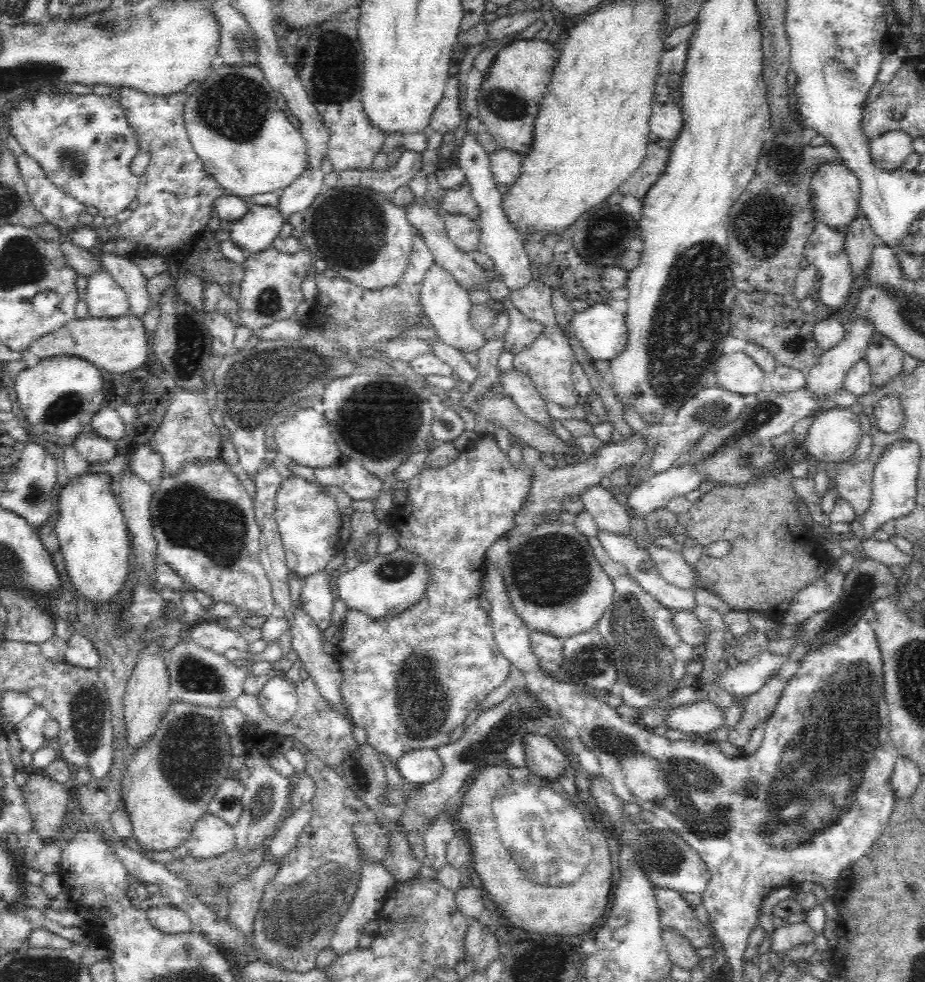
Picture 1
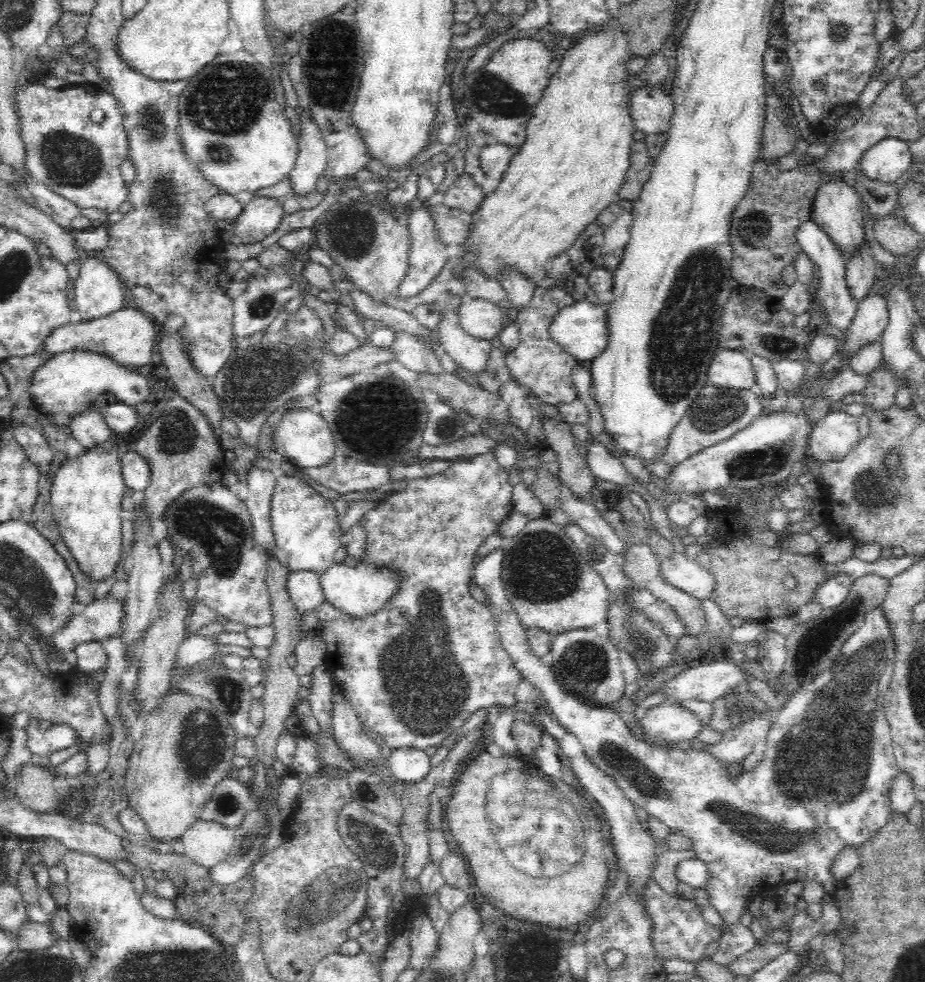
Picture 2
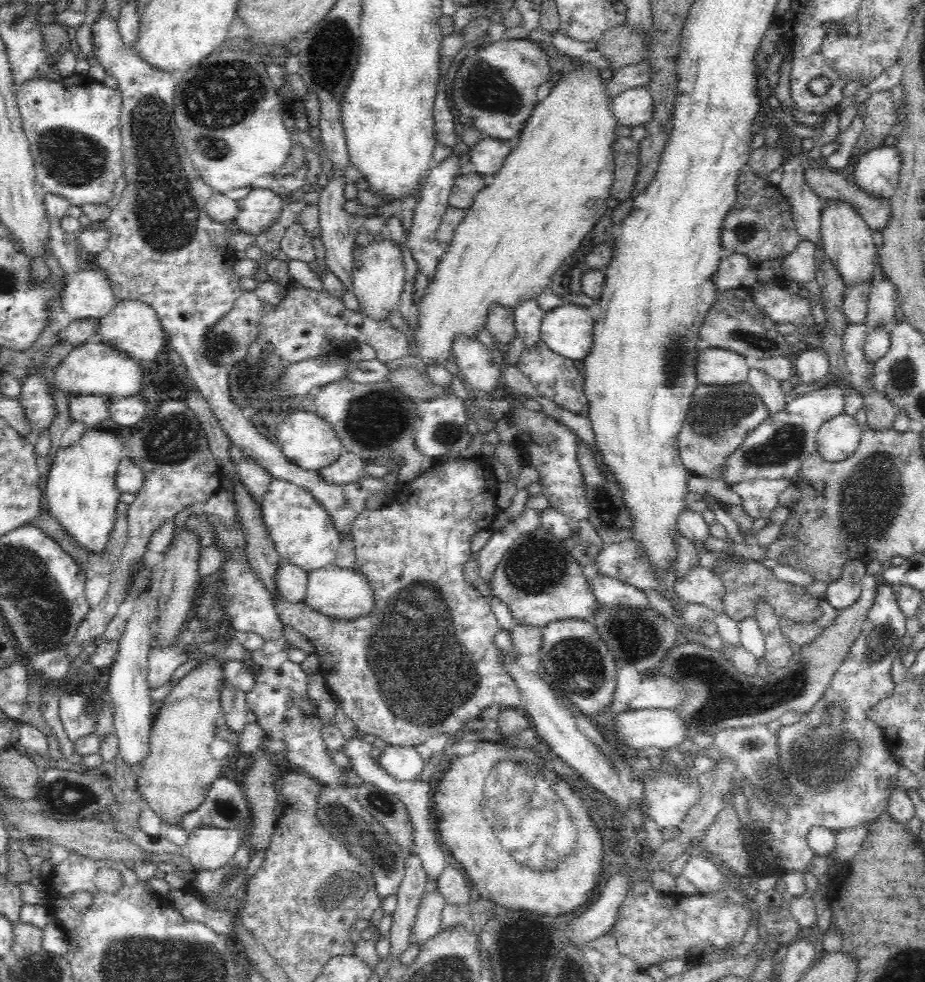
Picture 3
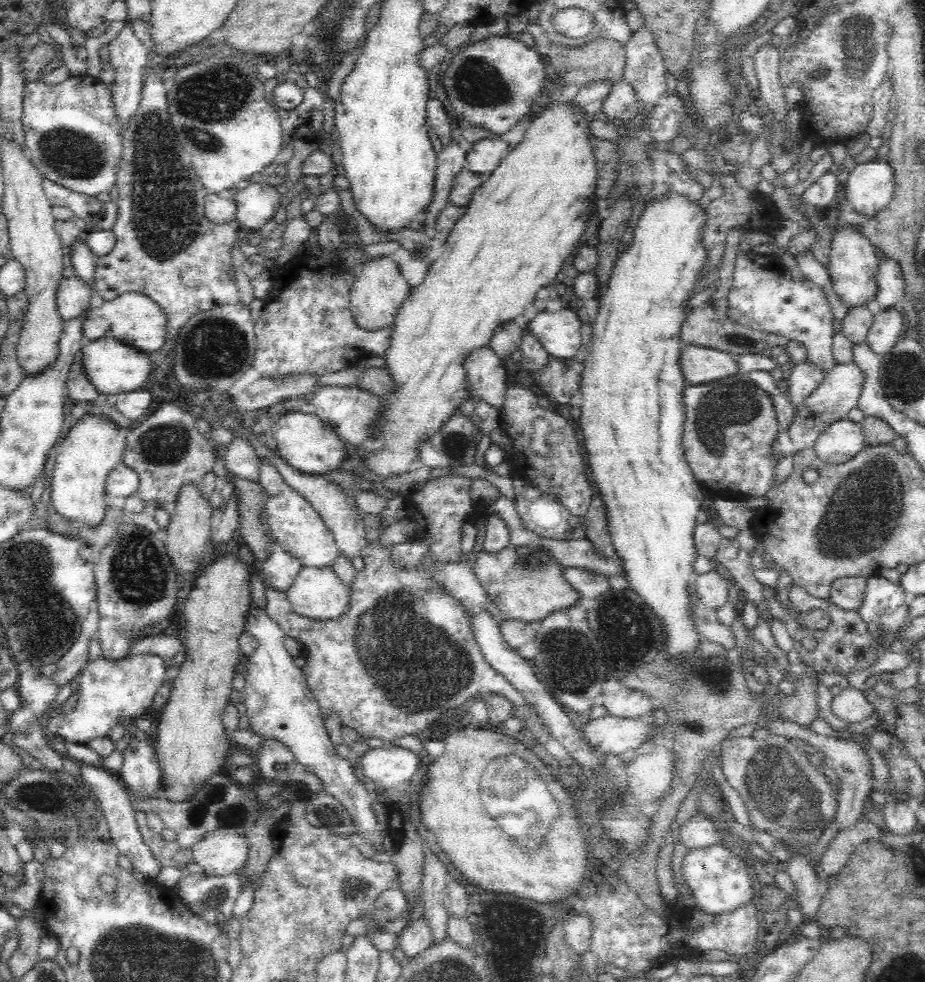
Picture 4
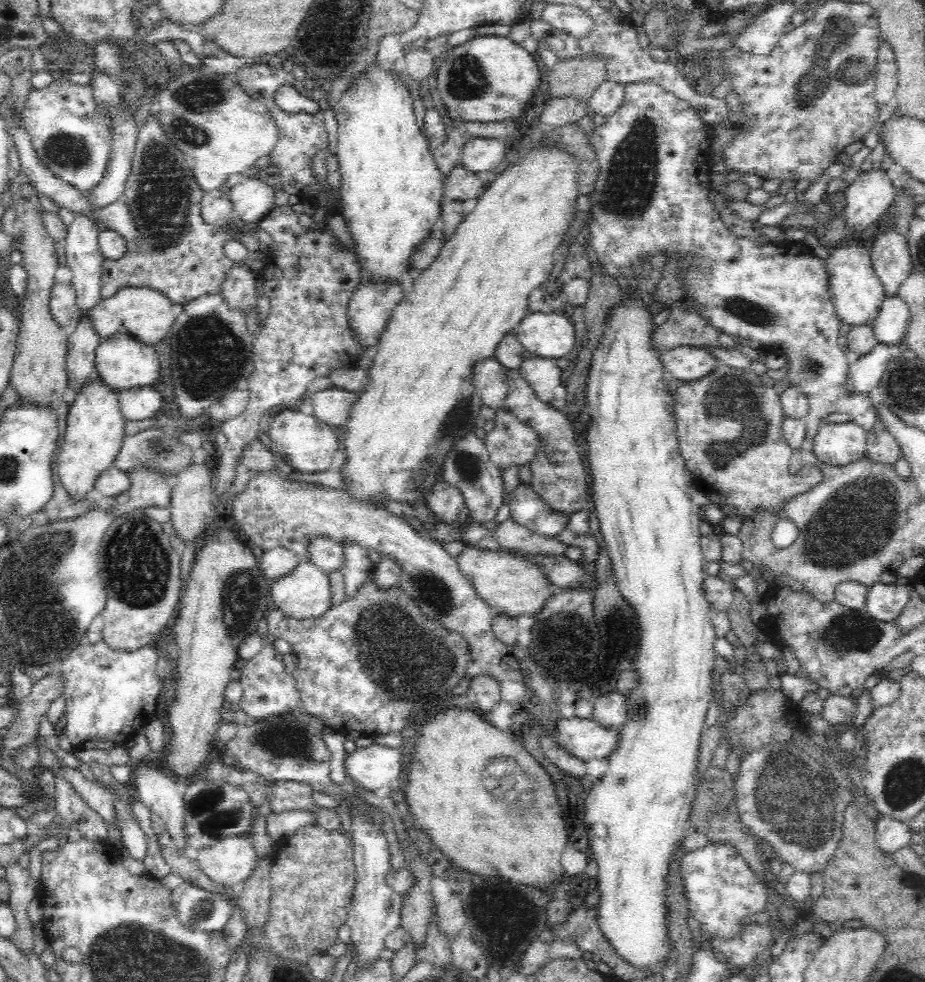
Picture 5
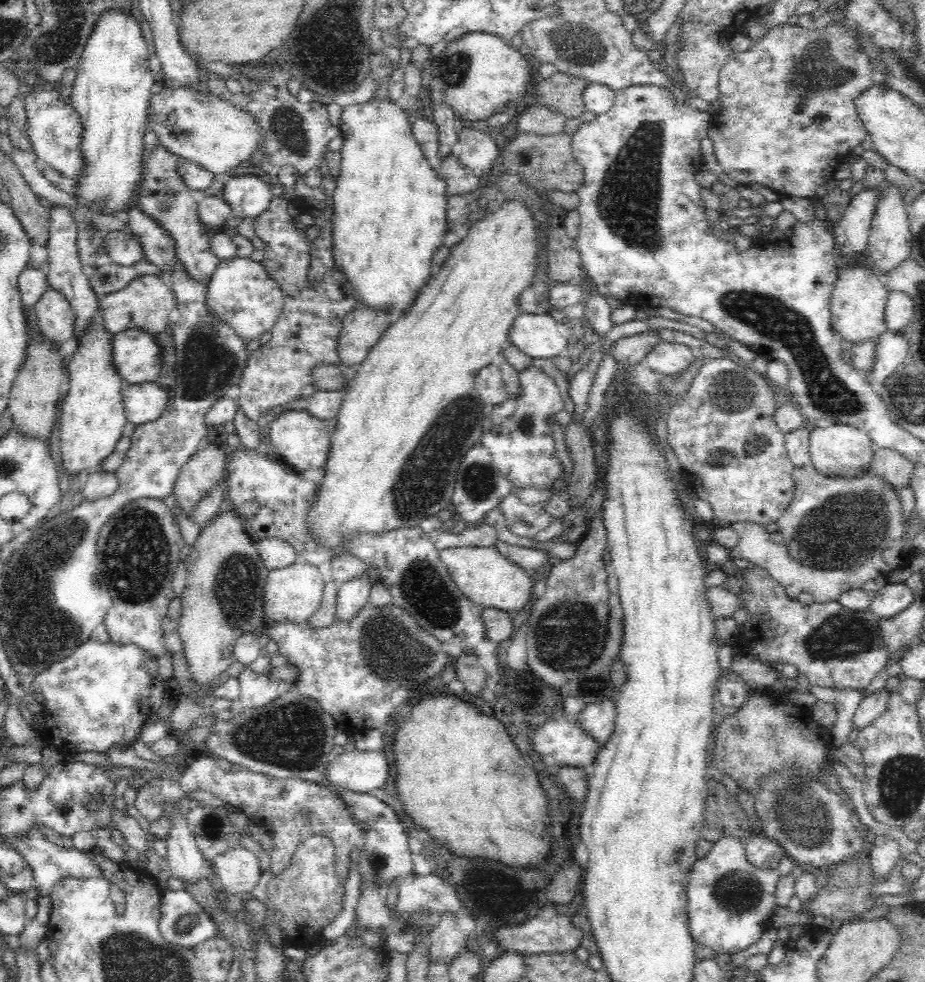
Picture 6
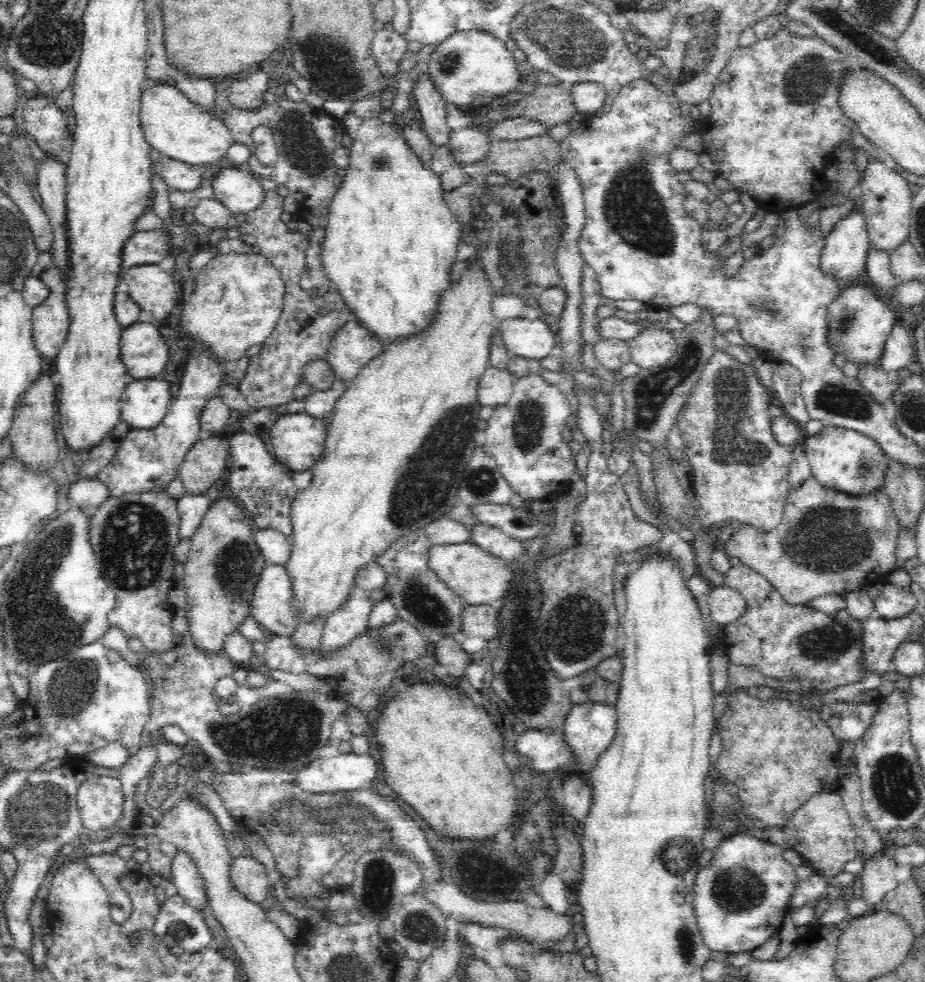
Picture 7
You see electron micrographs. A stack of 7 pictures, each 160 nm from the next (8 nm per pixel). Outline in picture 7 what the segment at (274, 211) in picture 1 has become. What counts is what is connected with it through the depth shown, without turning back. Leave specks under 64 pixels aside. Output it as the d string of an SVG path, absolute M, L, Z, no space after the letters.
M237 166L221 169L213 179L214 196L231 214L247 214L260 206L264 189L257 176L238 170Z

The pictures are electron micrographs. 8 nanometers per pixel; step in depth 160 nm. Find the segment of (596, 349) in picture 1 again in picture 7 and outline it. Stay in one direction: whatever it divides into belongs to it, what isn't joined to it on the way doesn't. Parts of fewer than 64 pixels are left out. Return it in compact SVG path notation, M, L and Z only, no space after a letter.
M506 320L499 333L510 357L540 360L557 344L555 335L542 320Z

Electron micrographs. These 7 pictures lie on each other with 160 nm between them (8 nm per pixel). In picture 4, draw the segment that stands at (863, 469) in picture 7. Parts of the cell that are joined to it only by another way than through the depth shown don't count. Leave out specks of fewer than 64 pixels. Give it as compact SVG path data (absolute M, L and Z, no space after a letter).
M842 419L829 424L814 442L817 457L828 464L852 460L865 447L865 430L861 423Z

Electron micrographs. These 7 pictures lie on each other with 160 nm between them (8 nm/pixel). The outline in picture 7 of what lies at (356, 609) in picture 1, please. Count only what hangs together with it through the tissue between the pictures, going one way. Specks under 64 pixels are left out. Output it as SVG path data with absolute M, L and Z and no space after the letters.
M265 563L250 598L248 615L258 626L288 637L298 626L292 611L292 584L285 566Z

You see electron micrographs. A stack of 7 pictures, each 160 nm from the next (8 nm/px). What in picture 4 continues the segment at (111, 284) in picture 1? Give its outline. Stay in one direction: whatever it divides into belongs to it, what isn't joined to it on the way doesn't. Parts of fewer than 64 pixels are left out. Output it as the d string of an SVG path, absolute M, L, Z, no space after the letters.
M76 275L64 277L56 294L57 312L63 321L76 319L90 304L92 289Z

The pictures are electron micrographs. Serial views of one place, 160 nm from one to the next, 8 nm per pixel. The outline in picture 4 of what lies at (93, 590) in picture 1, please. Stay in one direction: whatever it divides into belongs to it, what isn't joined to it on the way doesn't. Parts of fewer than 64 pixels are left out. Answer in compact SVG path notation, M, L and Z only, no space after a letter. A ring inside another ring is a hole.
M81 348L79 352L76 352L75 356L72 356L72 362L70 362L70 368L68 368L68 374L66 374L65 385L68 388L71 400L76 402L94 402L99 394L87 377ZM84 413L69 429L59 446L53 469L51 501L56 512L77 524L98 525L104 517L104 482L108 473L122 463L125 432L103 414Z

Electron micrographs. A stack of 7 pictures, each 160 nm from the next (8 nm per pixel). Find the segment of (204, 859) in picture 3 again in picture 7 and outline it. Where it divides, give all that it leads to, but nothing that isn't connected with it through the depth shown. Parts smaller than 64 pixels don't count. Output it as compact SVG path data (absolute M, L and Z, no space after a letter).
M238 857L231 862L230 878L236 890L254 904L266 900L270 881L264 865L254 857Z

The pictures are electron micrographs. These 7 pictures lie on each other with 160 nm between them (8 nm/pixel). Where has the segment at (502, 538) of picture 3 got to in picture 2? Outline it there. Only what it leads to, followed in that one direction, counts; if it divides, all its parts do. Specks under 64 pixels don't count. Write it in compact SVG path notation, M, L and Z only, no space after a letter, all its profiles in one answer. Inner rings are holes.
M503 547L492 550L475 564L473 573L476 584L486 595L484 603L494 617L504 650L514 661L514 667L521 673L523 681L528 681L540 691L546 709L566 731L578 737L584 747L583 752L617 782L626 798L634 806L644 808L649 816L664 822L672 832L693 840L691 849L709 868L706 888L723 925L728 927L739 922L743 904L749 903L753 895L765 894L778 885L813 878L822 883L826 893L831 894L836 882L830 875L832 860L844 846L853 844L859 847L888 822L891 813L889 793L900 772L893 751L891 730L882 711L882 700L896 666L896 640L882 607L865 614L860 628L848 638L832 667L798 689L786 702L776 723L767 731L765 750L761 752L756 768L732 780L731 774L722 769L718 759L699 747L685 751L674 746L664 749L648 740L636 739L612 709L578 701L565 691L556 681L554 671L532 654L526 629L508 601L502 581L505 554ZM812 830L817 839L810 837Z

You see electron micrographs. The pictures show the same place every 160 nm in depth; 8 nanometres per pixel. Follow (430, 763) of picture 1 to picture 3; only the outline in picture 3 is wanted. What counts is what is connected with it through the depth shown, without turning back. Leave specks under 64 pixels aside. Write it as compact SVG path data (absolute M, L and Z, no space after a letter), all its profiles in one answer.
M386 745L378 754L380 767L399 781L414 780L424 770L424 761L415 747Z

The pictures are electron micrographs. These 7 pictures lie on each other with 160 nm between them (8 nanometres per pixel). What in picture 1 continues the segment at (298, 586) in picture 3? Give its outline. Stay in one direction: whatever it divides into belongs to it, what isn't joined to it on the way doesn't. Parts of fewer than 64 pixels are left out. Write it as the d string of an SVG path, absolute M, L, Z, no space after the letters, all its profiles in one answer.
M318 572L302 578L304 582L300 592L301 606L304 613L316 623L321 636L331 626L330 612L335 600L331 590L331 578L332 574L328 572Z

